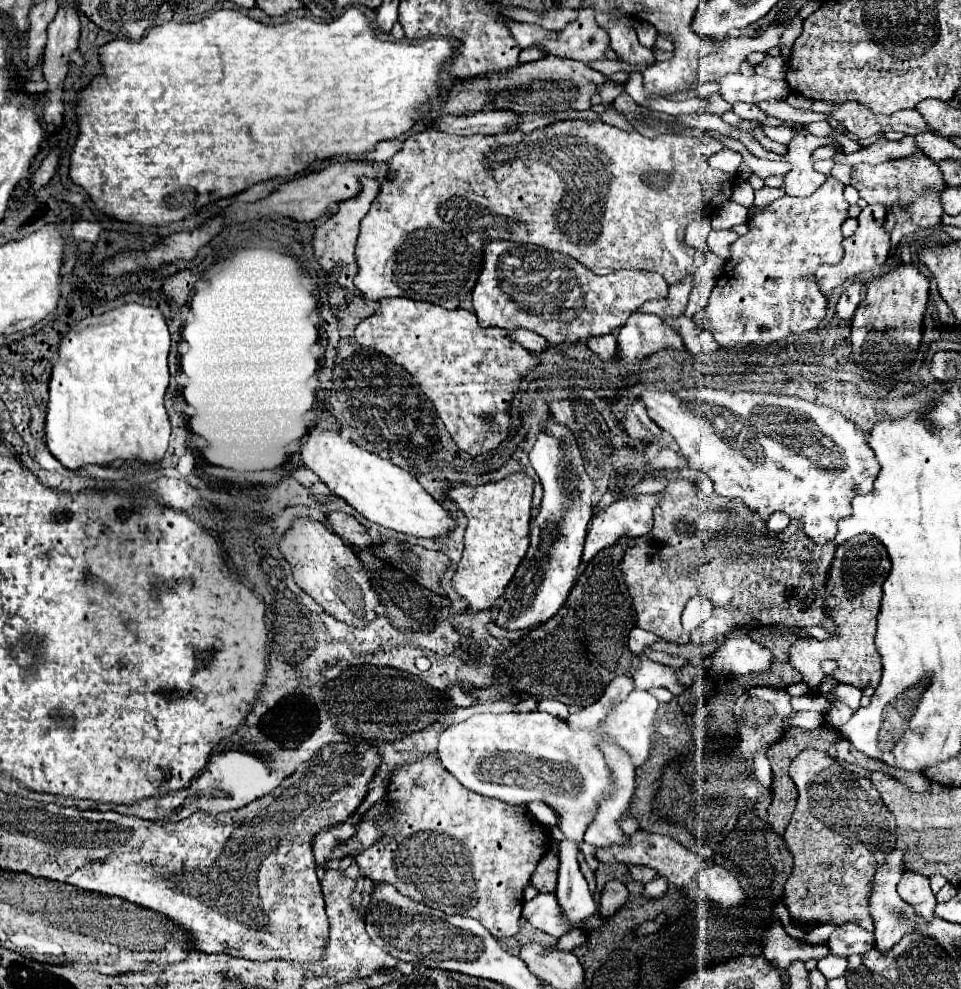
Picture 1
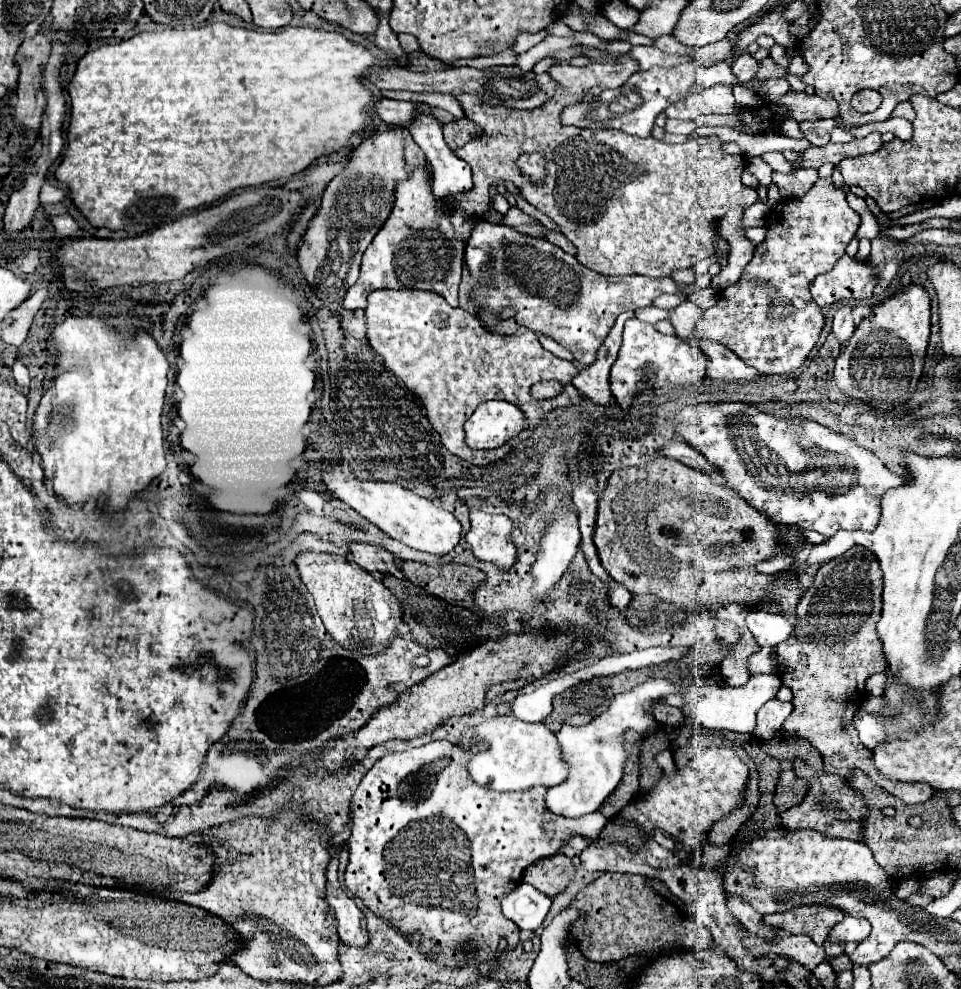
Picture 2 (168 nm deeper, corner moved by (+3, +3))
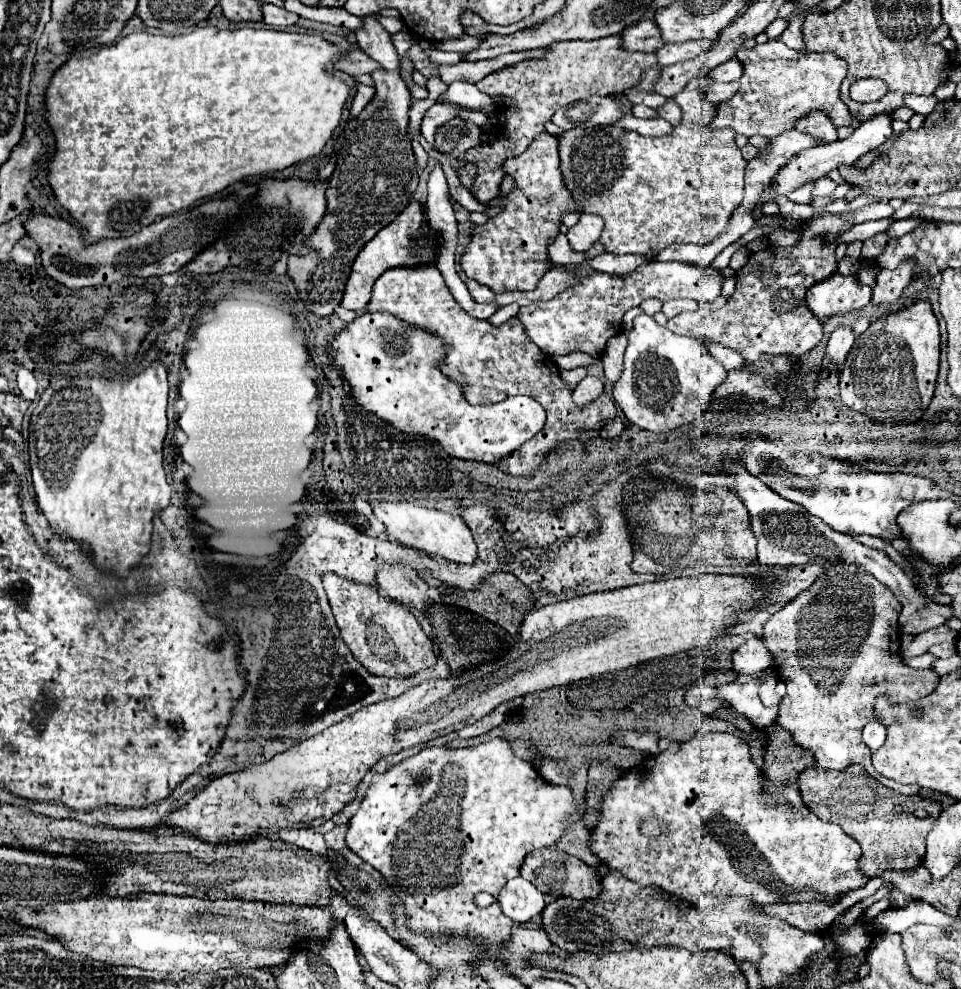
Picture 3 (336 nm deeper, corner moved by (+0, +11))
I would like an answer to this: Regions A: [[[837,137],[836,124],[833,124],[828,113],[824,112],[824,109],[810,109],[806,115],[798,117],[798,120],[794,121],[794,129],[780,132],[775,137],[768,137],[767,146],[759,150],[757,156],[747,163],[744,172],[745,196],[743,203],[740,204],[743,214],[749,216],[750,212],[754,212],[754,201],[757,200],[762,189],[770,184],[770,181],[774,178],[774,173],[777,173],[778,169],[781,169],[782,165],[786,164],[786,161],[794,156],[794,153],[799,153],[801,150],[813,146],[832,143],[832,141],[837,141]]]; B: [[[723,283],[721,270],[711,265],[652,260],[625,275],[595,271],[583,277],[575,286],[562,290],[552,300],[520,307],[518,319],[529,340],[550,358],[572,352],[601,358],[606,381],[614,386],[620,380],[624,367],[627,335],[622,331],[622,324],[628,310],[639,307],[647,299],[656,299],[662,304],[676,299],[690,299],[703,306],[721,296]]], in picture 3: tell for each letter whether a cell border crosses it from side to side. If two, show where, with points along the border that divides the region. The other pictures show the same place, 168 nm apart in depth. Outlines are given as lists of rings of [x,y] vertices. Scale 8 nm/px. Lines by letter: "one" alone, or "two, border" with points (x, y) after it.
A: two, border (794, 129), (808, 134), (818, 144)
B: two, border (622, 331), (617, 332), (606, 342), (599, 357)

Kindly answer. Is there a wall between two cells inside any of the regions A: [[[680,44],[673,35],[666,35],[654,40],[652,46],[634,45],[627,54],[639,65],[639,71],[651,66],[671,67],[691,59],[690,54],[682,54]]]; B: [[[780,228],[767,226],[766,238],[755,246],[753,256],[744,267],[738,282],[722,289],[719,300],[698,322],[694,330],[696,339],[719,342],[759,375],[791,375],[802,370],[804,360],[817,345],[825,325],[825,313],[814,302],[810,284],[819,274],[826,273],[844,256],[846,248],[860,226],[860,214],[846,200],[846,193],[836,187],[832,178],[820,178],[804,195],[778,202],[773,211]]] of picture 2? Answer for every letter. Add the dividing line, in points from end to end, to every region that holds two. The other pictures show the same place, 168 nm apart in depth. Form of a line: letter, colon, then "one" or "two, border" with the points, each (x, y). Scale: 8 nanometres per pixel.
A: two, border (652, 45), (666, 53), (681, 56), (687, 55), (689, 57)
B: one

